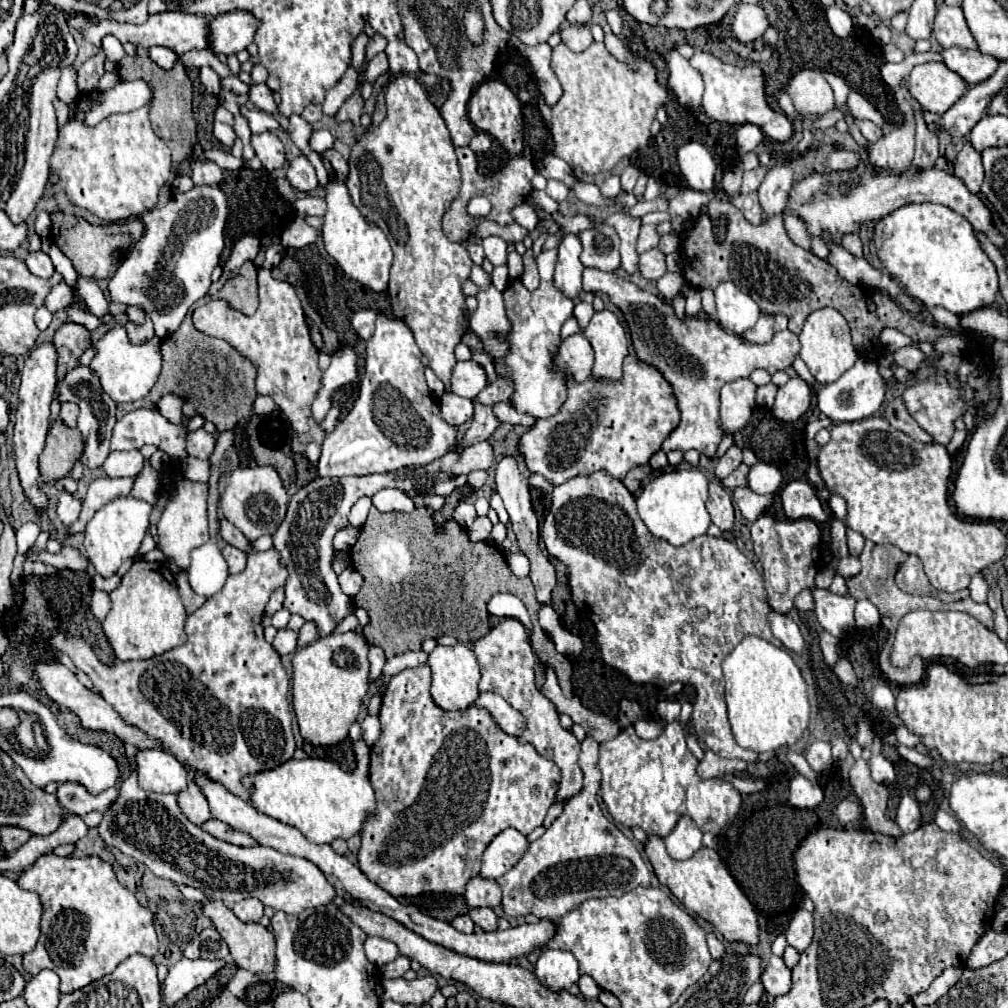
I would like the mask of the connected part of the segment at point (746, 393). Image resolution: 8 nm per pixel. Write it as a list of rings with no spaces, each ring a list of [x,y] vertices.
[[[735,379],[721,389],[721,429],[735,433],[741,429],[755,407],[757,385],[751,379]]]

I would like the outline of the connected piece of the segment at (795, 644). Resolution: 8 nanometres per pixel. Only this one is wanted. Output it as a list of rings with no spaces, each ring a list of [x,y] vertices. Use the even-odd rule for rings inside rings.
[[[775,611],[769,613],[769,623],[771,623],[771,631],[773,635],[791,651],[801,653],[805,647],[803,635],[799,631],[799,627],[795,625],[795,621],[789,615],[779,615]]]

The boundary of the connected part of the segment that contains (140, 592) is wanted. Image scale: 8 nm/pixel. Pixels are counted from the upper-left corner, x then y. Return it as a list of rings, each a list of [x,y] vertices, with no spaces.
[[[137,559],[123,575],[121,585],[111,593],[113,609],[103,621],[103,631],[119,661],[149,659],[165,651],[185,645],[185,607],[177,591],[175,577],[163,563],[149,563]]]

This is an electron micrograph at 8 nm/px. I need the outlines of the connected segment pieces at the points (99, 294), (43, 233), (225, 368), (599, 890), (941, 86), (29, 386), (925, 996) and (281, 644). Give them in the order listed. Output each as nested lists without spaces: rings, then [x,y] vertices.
[[[79,275],[73,289],[77,289],[79,299],[87,307],[87,313],[91,313],[95,317],[105,317],[109,313],[109,299],[107,299],[105,291],[101,291],[101,287],[93,279]]]
[[[41,211],[35,219],[35,231],[37,231],[39,237],[47,237],[49,229],[51,229],[51,217],[49,217],[47,211]]]
[[[191,311],[183,319],[181,327],[161,341],[161,353],[163,353],[163,369],[155,387],[147,393],[147,397],[139,401],[117,405],[117,417],[123,417],[125,413],[141,407],[153,409],[161,399],[161,395],[165,393],[177,393],[185,401],[193,401],[195,409],[205,419],[213,421],[219,431],[233,429],[241,419],[253,415],[253,403],[257,397],[255,365],[251,365],[247,357],[239,355],[239,351],[231,347],[227,341],[199,333],[191,323]]]
[[[585,737],[579,755],[579,765],[585,775],[583,791],[565,803],[563,813],[551,823],[551,827],[537,841],[527,845],[527,853],[523,853],[511,871],[497,879],[503,891],[501,907],[509,917],[533,913],[539,919],[559,919],[585,899],[619,897],[639,885],[649,885],[651,875],[641,853],[631,839],[627,839],[615,823],[603,815],[597,803],[601,783],[601,773],[595,767],[597,751],[599,743],[593,737]]]
[[[943,63],[917,65],[909,75],[909,93],[931,113],[945,113],[965,91],[965,81]]]
[[[51,343],[39,345],[35,351],[31,351],[29,359],[25,361],[25,367],[21,371],[21,387],[19,387],[19,407],[15,415],[15,435],[13,435],[13,449],[15,449],[15,459],[17,459],[17,471],[21,479],[21,487],[25,491],[25,497],[29,503],[35,507],[39,515],[49,513],[49,497],[41,489],[41,473],[39,473],[39,463],[37,457],[43,451],[45,445],[45,435],[49,431],[49,405],[55,393],[55,349]]]
[[[949,967],[949,969],[945,969],[933,983],[931,983],[931,987],[927,989],[927,991],[923,991],[923,993],[919,993],[919,995],[915,995],[911,1001],[913,1001],[913,1005],[933,1005],[939,997],[943,997],[957,981],[959,981],[959,977],[961,977],[961,971],[963,969],[959,969],[959,967]]]
[[[279,629],[277,631],[277,637],[273,641],[273,647],[279,655],[289,655],[297,649],[297,637],[299,637],[299,631],[291,631],[291,629]]]

